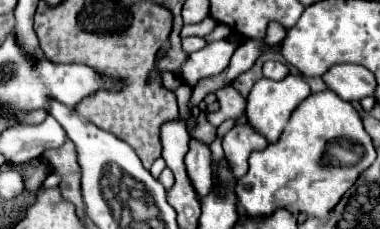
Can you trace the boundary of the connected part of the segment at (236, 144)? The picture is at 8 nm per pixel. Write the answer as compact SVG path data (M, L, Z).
M242 122L236 124L226 136L224 136L224 154L226 160L234 172L234 176L242 178L248 172L248 156L252 150L262 150L268 146L268 140L260 134L254 132L254 128L250 128L250 124Z

